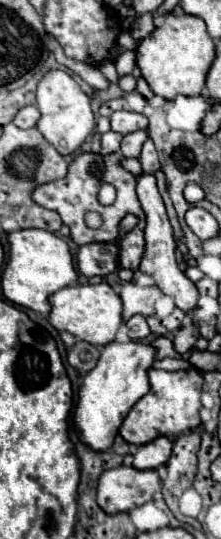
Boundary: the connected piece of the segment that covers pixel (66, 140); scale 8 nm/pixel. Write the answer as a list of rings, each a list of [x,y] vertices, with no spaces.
[[[51,70],[43,76],[37,88],[37,106],[41,112],[41,120],[37,128],[61,156],[69,156],[77,152],[77,148],[87,140],[87,136],[95,128],[95,116],[91,110],[89,96],[63,70]]]

